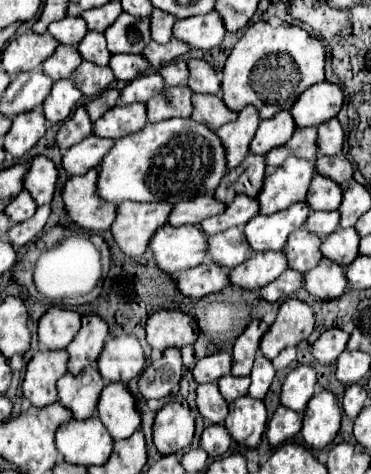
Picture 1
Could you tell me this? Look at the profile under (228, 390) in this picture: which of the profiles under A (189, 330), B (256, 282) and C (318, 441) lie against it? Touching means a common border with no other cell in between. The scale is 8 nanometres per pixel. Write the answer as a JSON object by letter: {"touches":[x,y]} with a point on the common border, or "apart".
{"A":"apart","B":"apart","C":"apart"}

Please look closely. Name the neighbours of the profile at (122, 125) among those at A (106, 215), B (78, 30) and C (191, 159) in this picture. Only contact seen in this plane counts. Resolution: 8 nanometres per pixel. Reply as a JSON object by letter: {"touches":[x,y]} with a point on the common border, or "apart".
{"A":"apart","B":"apart","C":{"touches":[132,133]}}

